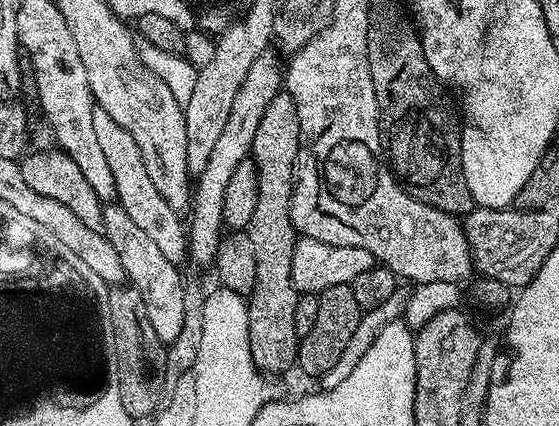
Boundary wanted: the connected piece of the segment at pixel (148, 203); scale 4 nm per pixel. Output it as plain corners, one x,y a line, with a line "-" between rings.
94,106
93,120
99,149
103,149
103,157
107,159
107,166
111,169
111,177
115,177
116,202
125,210
127,217
131,217
131,221
135,221
135,225
139,225
139,229
147,233
148,239
163,252
167,261
184,264
189,251
186,224
179,212
171,209
171,205
167,205
167,201
159,197
147,168
143,166
143,153
139,153
139,145
135,145
131,133
127,133
127,129
122,129
111,116
103,113
101,107

